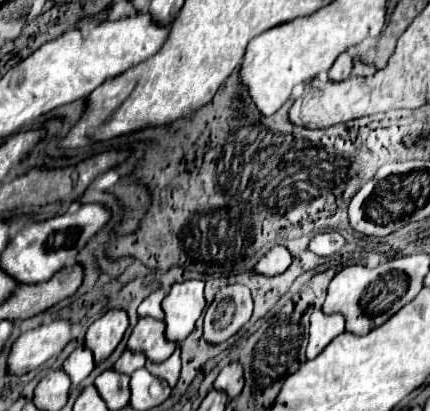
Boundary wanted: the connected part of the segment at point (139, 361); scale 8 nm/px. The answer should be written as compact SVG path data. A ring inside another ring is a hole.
M125 350L125 352L123 352L123 356L115 362L115 370L117 370L117 372L121 372L121 374L131 376L131 372L135 372L135 370L143 368L143 366L145 366L145 362L147 362L147 358L145 358L143 354L133 354L133 352Z

